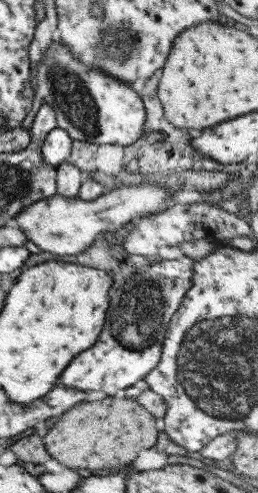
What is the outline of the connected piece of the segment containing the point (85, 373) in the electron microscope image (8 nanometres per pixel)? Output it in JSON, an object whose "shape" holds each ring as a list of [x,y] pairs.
{"shape":[[[182,255],[177,259],[162,259],[151,261],[149,265],[139,267],[125,279],[125,283],[119,288],[109,288],[109,308],[105,312],[103,330],[97,338],[97,342],[87,348],[85,352],[79,352],[65,372],[61,372],[59,380],[71,388],[77,390],[105,390],[106,394],[115,394],[119,388],[127,388],[131,385],[142,384],[144,376],[155,368],[160,359],[164,329],[167,323],[179,307],[185,291],[191,287],[191,275],[193,275],[193,259]]]}

